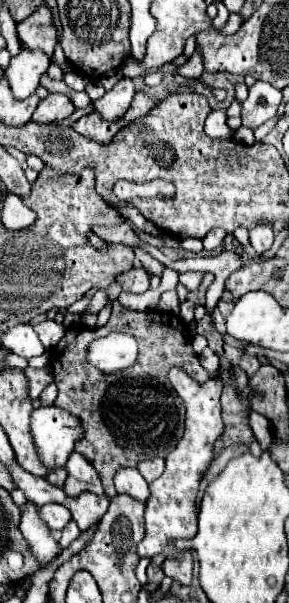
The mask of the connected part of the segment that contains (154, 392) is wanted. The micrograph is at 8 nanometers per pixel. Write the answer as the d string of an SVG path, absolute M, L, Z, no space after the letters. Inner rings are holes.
M114 303L112 315L110 315L110 319L104 327L98 327L98 329L72 327L72 329L68 329L66 335L58 341L58 345L50 349L50 367L52 367L52 373L54 373L54 383L58 385L58 397L54 401L54 407L64 409L70 415L78 417L84 435L82 435L80 441L76 441L76 451L82 453L98 469L98 475L102 477L104 491L110 497L116 495L112 477L114 477L114 469L118 469L118 465L136 467L144 459L166 457L184 433L184 411L186 409L184 409L182 399L178 397L178 393L174 391L174 387L166 379L168 369L170 367L182 367L198 383L210 379L206 369L200 365L196 353L192 351L190 329L184 325L184 321L180 317L176 317L172 313L164 315L160 311L136 313L136 311L130 311L130 309L122 309L118 303ZM110 331L124 331L124 333L134 335L138 339L140 353L138 353L136 363L130 369L124 369L124 371L118 371L118 373L112 373L112 375L102 375L102 373L98 373L98 369L90 369L90 365L86 365L86 345L90 341L94 341L96 337L104 337Z

